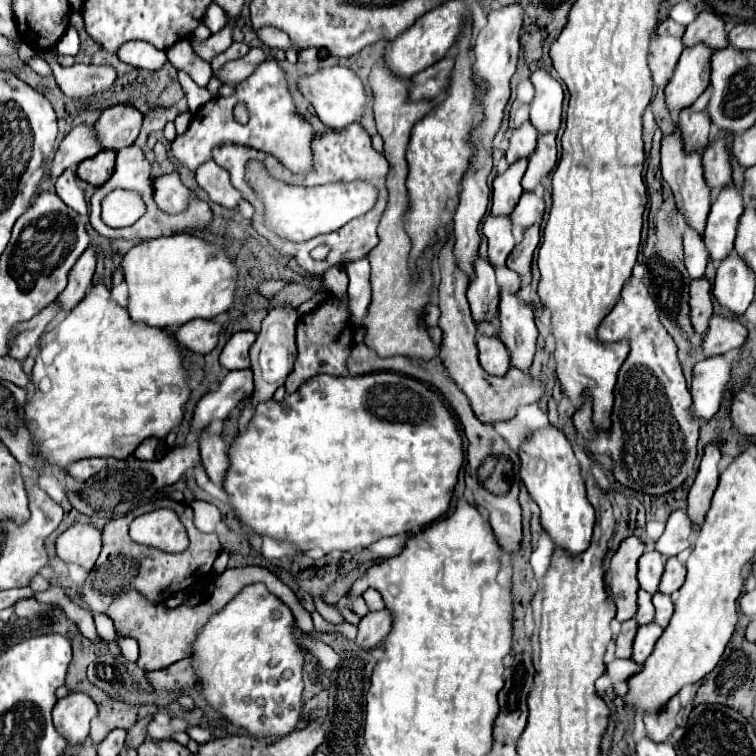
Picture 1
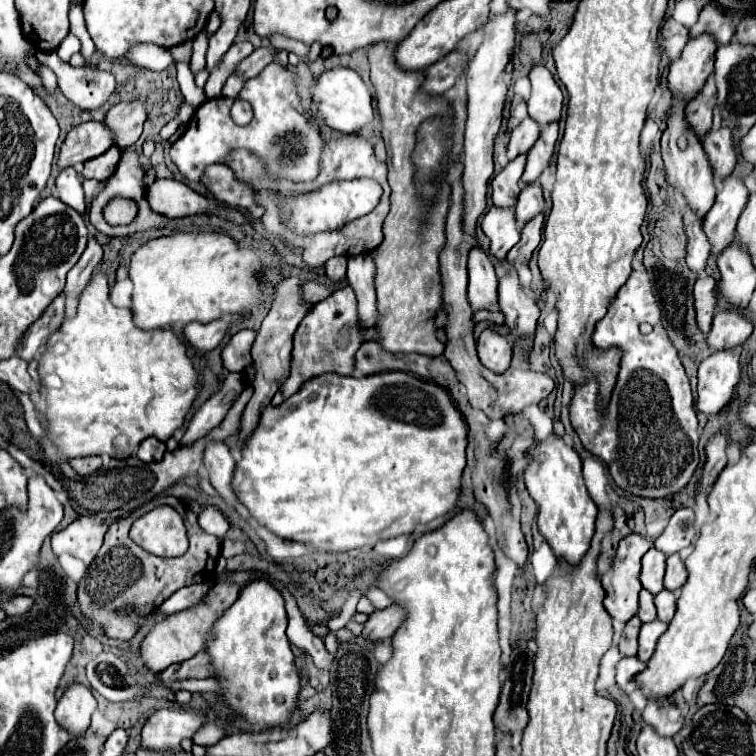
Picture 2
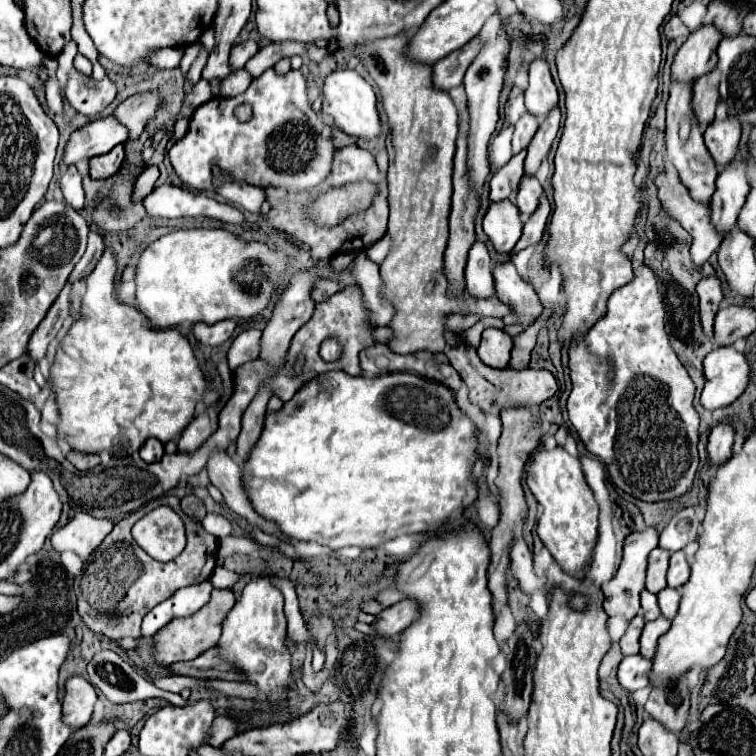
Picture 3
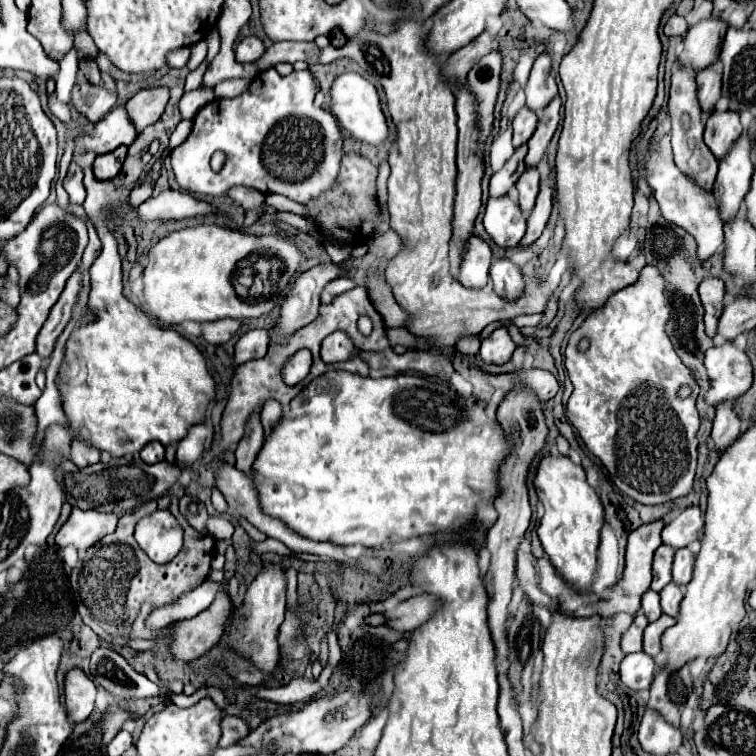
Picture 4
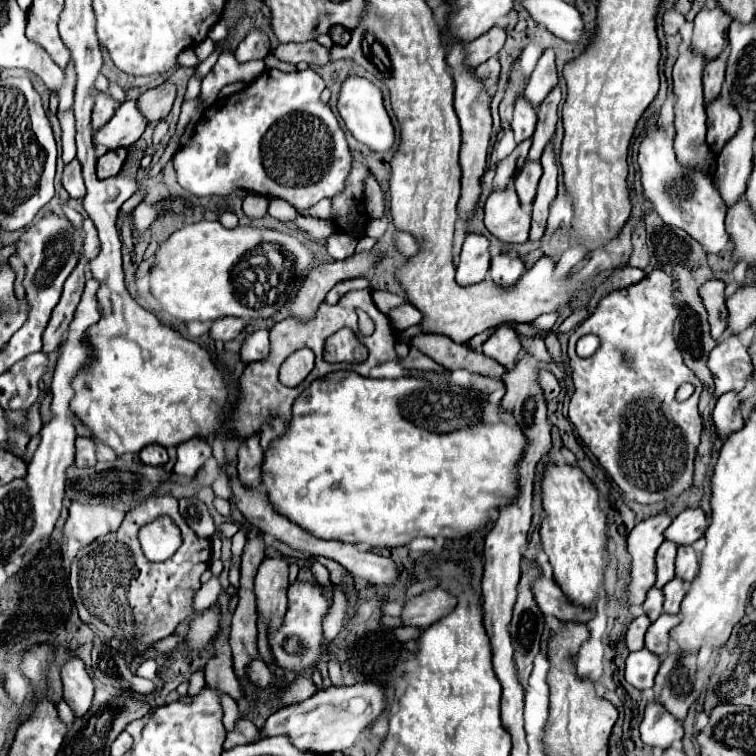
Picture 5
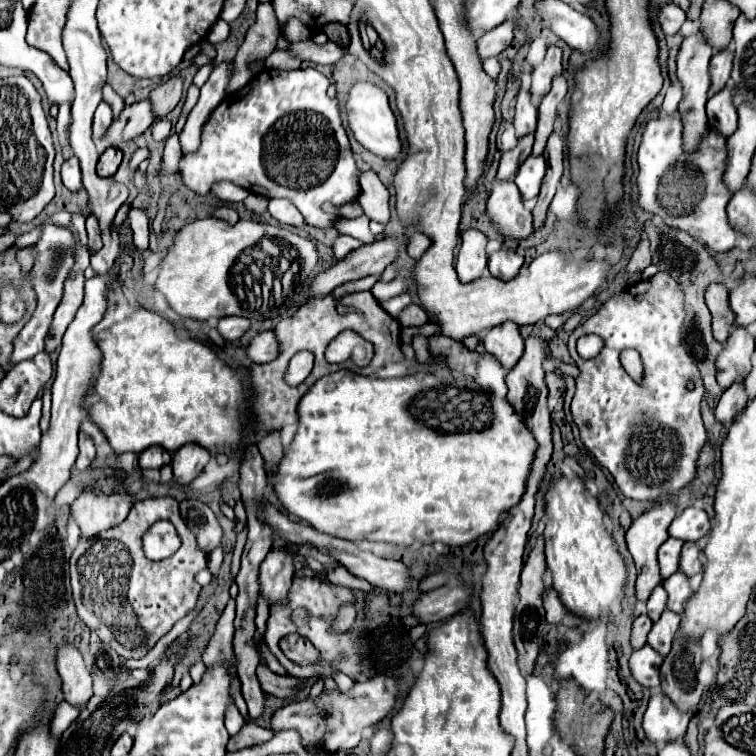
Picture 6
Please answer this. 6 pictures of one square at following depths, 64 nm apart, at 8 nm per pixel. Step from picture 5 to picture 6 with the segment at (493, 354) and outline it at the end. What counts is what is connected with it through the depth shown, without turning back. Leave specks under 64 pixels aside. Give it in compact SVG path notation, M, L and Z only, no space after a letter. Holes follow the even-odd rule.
M504 322L496 328L492 328L486 338L482 340L486 352L498 358L498 362L510 370L524 352L524 340L518 332L518 326L512 322Z

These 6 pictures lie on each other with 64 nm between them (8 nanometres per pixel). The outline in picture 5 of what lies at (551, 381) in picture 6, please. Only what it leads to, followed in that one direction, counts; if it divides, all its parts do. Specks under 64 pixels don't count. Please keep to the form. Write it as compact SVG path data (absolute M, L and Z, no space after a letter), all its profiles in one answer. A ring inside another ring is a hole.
M548 370L538 372L538 384L540 384L546 400L554 400L560 394L560 384L558 384L556 376L552 372L548 372Z

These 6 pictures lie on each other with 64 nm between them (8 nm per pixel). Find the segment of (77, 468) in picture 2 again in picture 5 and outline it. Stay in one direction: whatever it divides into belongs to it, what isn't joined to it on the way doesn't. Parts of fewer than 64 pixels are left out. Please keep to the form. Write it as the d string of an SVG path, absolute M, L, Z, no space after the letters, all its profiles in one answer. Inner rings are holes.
M84 436L76 438L76 460L74 460L74 464L78 468L96 464L96 446L94 446L92 438L84 438Z

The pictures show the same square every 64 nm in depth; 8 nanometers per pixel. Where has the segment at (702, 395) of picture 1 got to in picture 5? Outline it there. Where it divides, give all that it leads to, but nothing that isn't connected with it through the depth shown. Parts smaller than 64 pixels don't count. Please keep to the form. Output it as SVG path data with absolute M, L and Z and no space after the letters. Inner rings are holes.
M738 336L726 338L708 354L708 368L714 378L716 398L726 392L740 392L752 376L748 346L744 346Z

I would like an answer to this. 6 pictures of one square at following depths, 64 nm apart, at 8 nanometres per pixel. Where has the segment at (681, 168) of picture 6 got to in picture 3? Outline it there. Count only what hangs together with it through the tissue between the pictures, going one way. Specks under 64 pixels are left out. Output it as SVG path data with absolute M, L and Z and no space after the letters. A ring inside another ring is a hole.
M666 162L666 172L660 174L656 178L656 186L658 186L658 196L662 200L662 206L668 210L670 216L674 216L692 236L692 246L690 246L690 256L692 256L692 264L696 268L702 268L702 264L710 258L712 252L718 250L722 238L716 234L716 230L710 224L710 206L704 204L696 204L690 196L688 190L684 188L684 184L680 184L680 178L676 176L676 172L672 172L672 164Z

